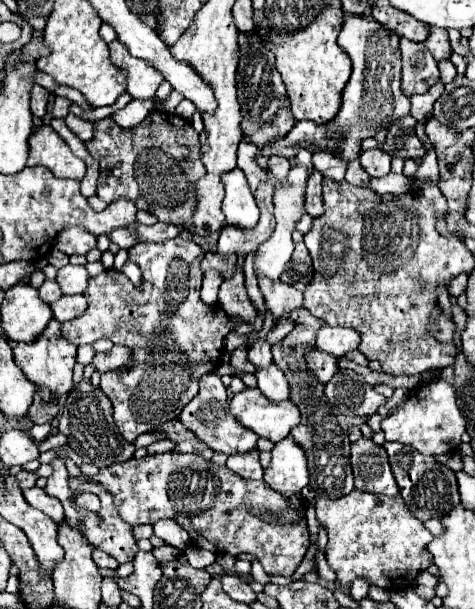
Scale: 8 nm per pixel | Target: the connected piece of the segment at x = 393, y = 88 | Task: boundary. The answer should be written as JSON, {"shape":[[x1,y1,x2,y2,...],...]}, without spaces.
{"shape":[[344,16,344,24,338,36,338,46,350,56,352,60,352,76,342,90,342,108,338,116,328,124,314,124,314,122,296,122,294,128,288,132,288,136,272,140,262,150,258,150,258,156,272,156,280,154,288,160,294,158,296,144,306,146,308,150,330,150,336,152,336,156,344,160,354,160,360,154,360,142,364,138,374,136,378,130,388,128,390,120,396,120,396,116,408,116,410,114,410,102,400,90,400,72,402,72,402,58,398,48,398,36,396,32,388,32,388,28,380,26,376,20,368,16]]}

